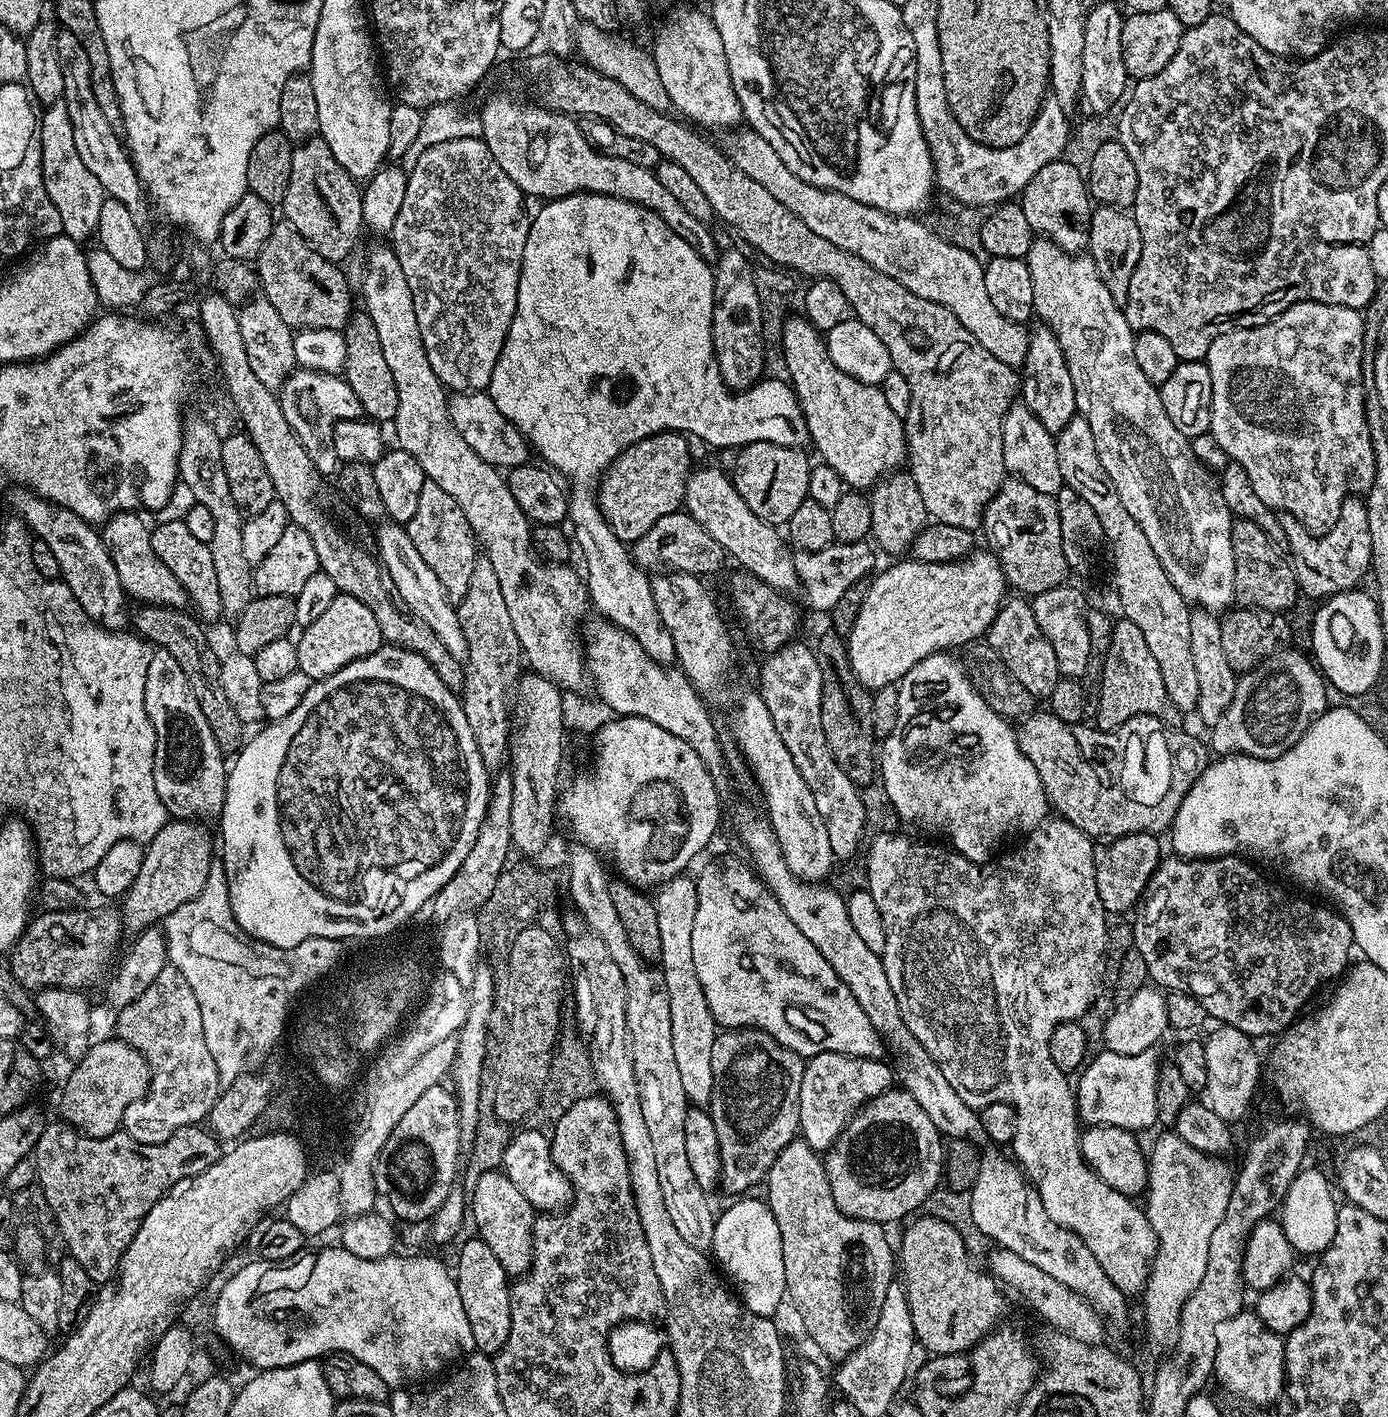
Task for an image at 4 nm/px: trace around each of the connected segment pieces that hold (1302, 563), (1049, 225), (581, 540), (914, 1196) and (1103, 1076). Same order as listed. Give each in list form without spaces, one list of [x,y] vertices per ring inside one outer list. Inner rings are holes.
[[[1349,495],[1345,500],[1335,526],[1325,536],[1313,536],[1294,518],[1279,513],[1282,530],[1286,530],[1287,551],[1290,563],[1296,569],[1296,587],[1315,602],[1323,601],[1340,592],[1350,592],[1361,587],[1360,579],[1369,575],[1372,566],[1370,521],[1366,518],[1366,503],[1359,495]]]
[[[1067,158],[1051,160],[1030,178],[1020,193],[1018,203],[1022,214],[1030,221],[1033,233],[1052,240],[1063,252],[1080,254],[1087,249],[1088,231],[1094,211],[1094,201],[1088,194],[1085,177]]]
[[[580,192],[572,196],[558,197],[539,205],[540,213],[531,217],[529,238],[522,255],[521,276],[518,278],[517,310],[510,322],[509,333],[506,334],[505,345],[494,366],[493,376],[486,389],[492,397],[494,406],[506,414],[506,418],[514,425],[533,449],[540,451],[539,459],[547,467],[555,470],[561,477],[569,476],[573,480],[571,491],[568,492],[568,520],[575,547],[584,555],[588,563],[586,583],[588,598],[593,609],[596,608],[601,617],[608,619],[622,630],[626,630],[654,658],[656,664],[671,665],[676,658],[674,638],[664,628],[662,618],[658,614],[658,606],[654,606],[654,594],[649,573],[636,563],[626,549],[625,541],[620,540],[610,530],[600,505],[596,503],[596,488],[593,482],[599,481],[602,473],[623,454],[632,444],[644,440],[647,436],[657,436],[660,432],[679,432],[689,437],[697,436],[705,440],[712,448],[740,449],[740,424],[720,424],[720,416],[732,416],[732,408],[736,408],[736,395],[724,385],[716,355],[712,349],[712,311],[716,301],[716,277],[714,268],[705,257],[697,252],[697,248],[686,242],[678,234],[664,224],[662,217],[650,209],[632,201],[624,201],[616,196],[600,196],[598,193]],[[616,380],[629,380],[632,383],[632,393],[625,400],[616,400]]]
[[[893,1086],[852,1115],[842,1134],[823,1157],[830,1194],[834,1194],[838,1210],[847,1216],[888,1226],[891,1220],[900,1220],[908,1215],[911,1217],[911,1212],[920,1210],[941,1187],[945,1175],[945,1149],[940,1132],[934,1122],[930,1122],[926,1110],[922,1110],[922,1106],[918,1106],[918,1102],[914,1102],[903,1087]]]
[[[1147,1048],[1142,1054],[1133,1056],[1107,1050],[1100,1050],[1097,1056],[1095,1053],[1079,1073],[1080,1081],[1074,1084],[1079,1119],[1088,1126],[1125,1128],[1133,1134],[1140,1134],[1143,1128],[1155,1125],[1158,1074],[1162,1063],[1156,1054],[1156,1048]]]

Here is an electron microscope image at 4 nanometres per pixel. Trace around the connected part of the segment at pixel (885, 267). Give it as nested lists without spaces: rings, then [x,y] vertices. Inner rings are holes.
[[[744,130],[736,144],[727,145],[726,151],[735,168],[754,178],[754,182],[766,186],[766,190],[770,190],[770,194],[790,210],[790,214],[802,218],[814,234],[826,238],[826,242],[834,242],[834,246],[850,254],[858,254],[858,258],[862,258],[862,262],[870,262],[874,270],[882,270],[882,274],[894,278],[894,282],[902,282],[910,294],[918,294],[918,298],[946,306],[946,310],[950,310],[954,318],[958,318],[958,322],[962,322],[962,326],[966,326],[966,330],[970,330],[970,334],[974,334],[974,338],[978,338],[978,342],[998,358],[998,362],[1006,362],[1014,369],[1023,365],[1029,329],[1010,318],[1002,318],[1002,314],[994,310],[986,294],[984,264],[976,252],[968,252],[941,233],[940,237],[938,233],[931,232],[920,218],[891,216],[874,206],[846,198],[846,194],[802,182],[802,178],[789,170],[782,158],[778,158],[778,150],[754,131]]]

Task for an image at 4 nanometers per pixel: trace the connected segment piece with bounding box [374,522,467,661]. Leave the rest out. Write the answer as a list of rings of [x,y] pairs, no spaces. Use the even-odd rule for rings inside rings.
[[[384,522],[377,528],[380,529],[376,532],[374,552],[384,570],[393,579],[395,593],[402,601],[403,607],[407,611],[413,612],[418,618],[422,618],[422,622],[426,622],[426,626],[430,626],[430,630],[434,630],[434,634],[438,634],[438,638],[446,646],[446,650],[450,650],[450,654],[454,654],[454,658],[463,661],[467,654],[467,644],[466,637],[462,632],[462,625],[459,622],[457,605],[446,594],[442,582],[438,582],[438,574],[434,574],[434,570],[430,570],[430,566],[426,566],[422,554],[418,554],[418,550],[414,546],[414,542],[410,542],[410,534],[405,525]]]

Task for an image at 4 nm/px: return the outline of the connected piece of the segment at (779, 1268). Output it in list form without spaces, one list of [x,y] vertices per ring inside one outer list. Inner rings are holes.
[[[746,1196],[737,1200],[716,1219],[711,1251],[717,1265],[740,1285],[739,1295],[748,1297],[751,1312],[772,1318],[786,1298],[782,1240],[773,1212],[763,1200]],[[715,1254],[715,1255],[714,1255]],[[744,1295],[744,1296],[743,1296]]]

